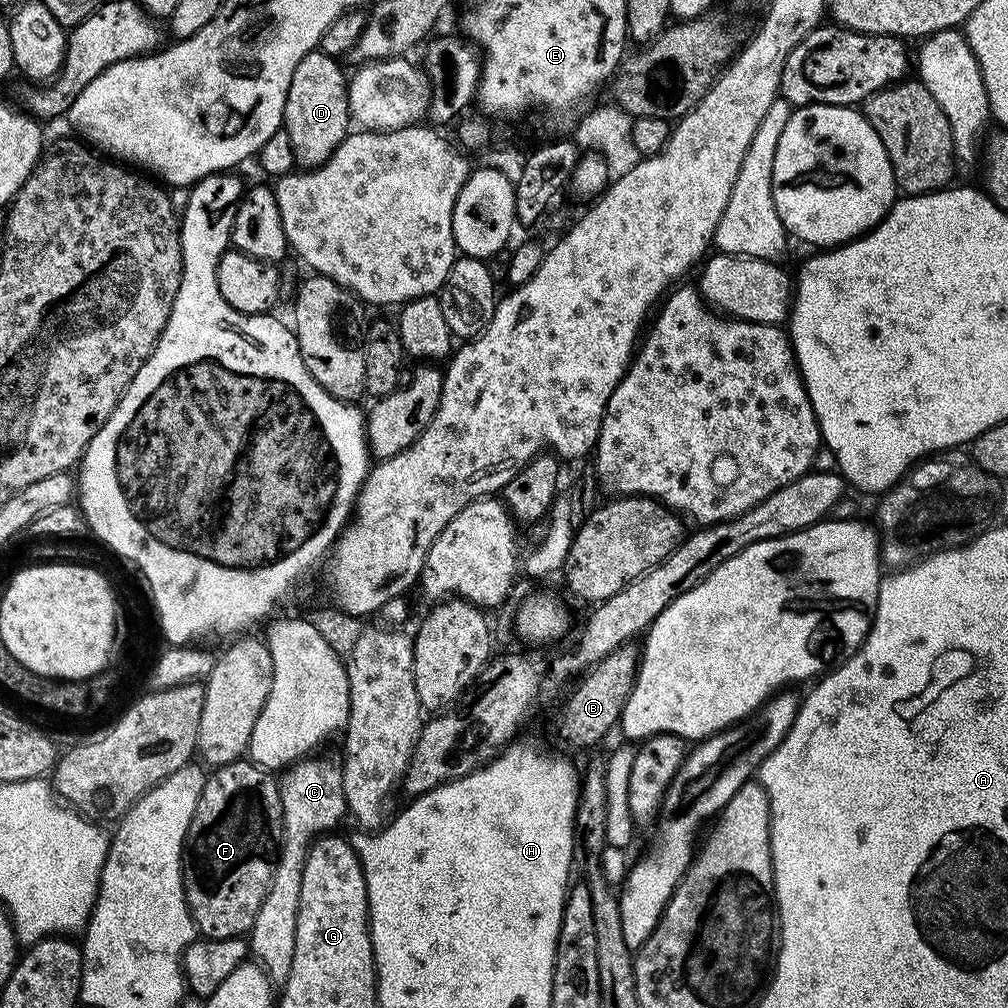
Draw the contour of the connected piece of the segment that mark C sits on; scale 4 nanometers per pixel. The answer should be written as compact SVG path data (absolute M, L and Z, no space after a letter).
M297 760L283 773L280 784L280 805L284 815L284 834L280 855L276 857L276 869L262 906L252 923L250 952L255 963L268 973L273 985L283 985L294 962L294 938L298 922L298 906L302 894L302 870L308 850L319 837L331 833L348 812L344 797L344 770L332 760Z

